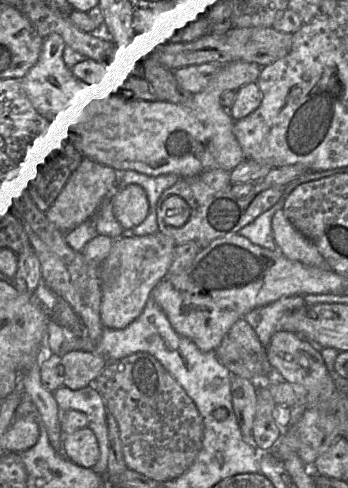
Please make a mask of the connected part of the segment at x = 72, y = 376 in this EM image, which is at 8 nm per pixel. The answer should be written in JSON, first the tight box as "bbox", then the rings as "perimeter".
{"bbox":[60,350,108,390],"perimeter":[[[72,350],[60,357],[64,367],[63,386],[71,390],[93,384],[108,363],[103,356],[91,351]]]}

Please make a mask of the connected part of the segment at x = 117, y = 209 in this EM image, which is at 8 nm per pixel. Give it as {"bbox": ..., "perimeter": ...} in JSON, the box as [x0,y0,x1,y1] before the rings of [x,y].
{"bbox":[109,183,149,229],"perimeter":[[[136,183],[116,187],[109,193],[109,204],[115,219],[127,229],[139,225],[149,210],[146,193]]]}

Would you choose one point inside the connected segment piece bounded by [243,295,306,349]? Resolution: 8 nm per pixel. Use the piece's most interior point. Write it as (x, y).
(266, 320)

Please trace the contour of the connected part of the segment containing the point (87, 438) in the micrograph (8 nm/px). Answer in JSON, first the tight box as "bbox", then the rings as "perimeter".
{"bbox":[62,427,99,467],"perimeter":[[[85,427],[65,434],[62,441],[62,453],[79,466],[94,467],[99,459],[99,445],[94,432]]]}

